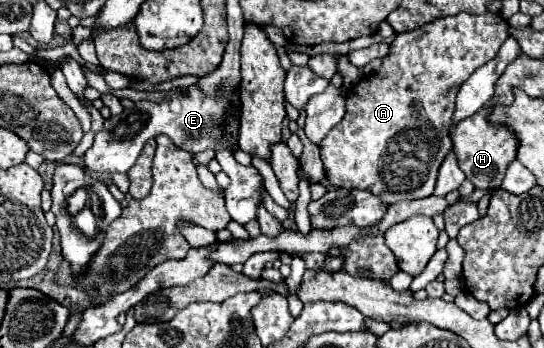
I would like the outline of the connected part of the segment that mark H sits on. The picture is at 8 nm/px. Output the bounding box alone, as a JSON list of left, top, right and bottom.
[451,108,517,190]

